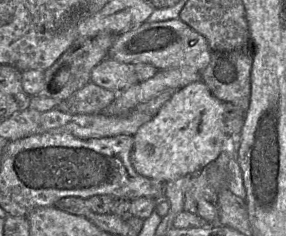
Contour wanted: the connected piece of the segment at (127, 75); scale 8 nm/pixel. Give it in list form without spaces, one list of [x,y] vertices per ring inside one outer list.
[[[106,58],[92,70],[90,81],[116,93],[140,83],[134,71],[134,64],[127,64]]]

